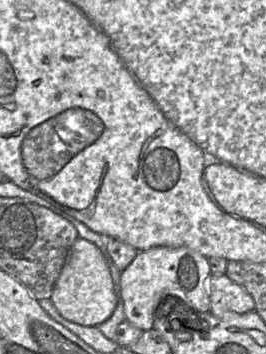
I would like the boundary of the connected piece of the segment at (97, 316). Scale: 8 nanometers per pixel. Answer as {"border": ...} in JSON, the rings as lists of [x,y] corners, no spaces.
{"border":[[[78,236],[53,288],[51,301],[62,317],[83,326],[97,327],[112,315],[117,297],[110,270],[95,244]]]}

